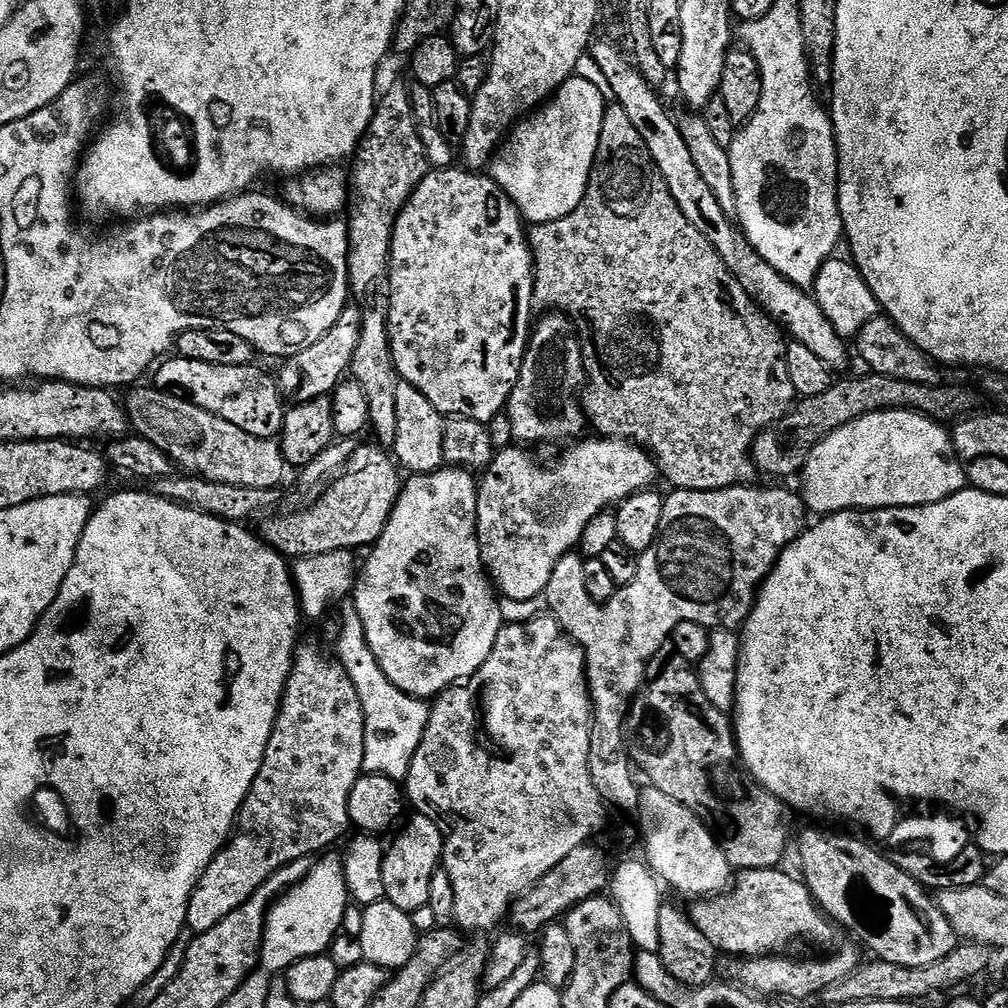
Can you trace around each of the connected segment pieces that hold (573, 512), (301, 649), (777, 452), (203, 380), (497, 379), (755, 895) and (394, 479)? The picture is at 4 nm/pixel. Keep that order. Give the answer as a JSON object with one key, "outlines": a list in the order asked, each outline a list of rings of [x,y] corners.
{"outlines":[[[[589,438],[581,439],[579,443],[573,447],[577,447],[573,452],[568,452],[561,458],[560,464],[552,464],[549,468],[543,468],[543,466],[528,453],[531,451],[525,450],[523,447],[512,446],[516,448],[504,448],[501,452],[499,449],[492,457],[491,466],[483,473],[484,480],[482,476],[482,479],[479,481],[476,533],[480,539],[482,562],[493,585],[509,600],[534,600],[543,597],[546,586],[550,582],[550,574],[554,574],[554,566],[558,566],[560,559],[579,545],[586,526],[590,526],[590,522],[594,522],[594,518],[598,518],[598,514],[615,509],[617,506],[623,504],[624,501],[630,499],[635,492],[651,489],[653,485],[655,485],[652,483],[655,482],[656,476],[658,480],[658,465],[652,453],[641,448],[639,444],[634,444],[631,440],[614,440],[611,438],[588,439]]],[[[301,643],[292,657],[292,672],[284,688],[284,697],[280,700],[280,709],[266,746],[264,761],[258,770],[258,778],[254,778],[254,786],[250,786],[240,807],[238,831],[212,859],[196,883],[188,903],[187,927],[199,934],[218,926],[230,910],[238,910],[238,906],[245,904],[258,886],[266,882],[266,878],[290,862],[315,857],[315,852],[323,853],[328,850],[323,848],[342,839],[344,831],[350,828],[350,790],[354,790],[354,782],[358,782],[364,772],[365,750],[364,711],[358,690],[354,690],[354,682],[350,682],[350,674],[346,674],[335,655],[327,656],[316,644]]],[[[868,374],[865,380],[844,379],[848,378],[837,379],[832,388],[822,394],[803,397],[788,415],[760,434],[752,445],[752,460],[763,475],[764,472],[768,476],[803,473],[804,463],[827,436],[834,430],[861,420],[870,412],[891,412],[893,408],[902,408],[906,412],[920,412],[929,416],[937,424],[952,426],[977,415],[982,408],[979,391],[976,393],[972,388],[959,388],[958,385],[947,382],[923,384],[875,374]]],[[[179,358],[167,360],[155,369],[157,372],[154,384],[160,391],[175,392],[192,400],[202,406],[202,410],[210,410],[210,414],[218,414],[218,418],[226,418],[226,422],[242,426],[246,434],[254,434],[267,440],[279,437],[284,425],[286,400],[279,383],[273,377],[271,380],[262,369],[256,368],[255,363],[246,366],[210,366],[210,362]]],[[[463,166],[437,168],[429,171],[422,182],[414,190],[414,194],[406,202],[406,206],[396,219],[392,235],[392,273],[388,279],[392,301],[388,307],[388,337],[392,343],[392,364],[401,380],[410,382],[445,418],[470,418],[486,425],[493,423],[496,415],[505,411],[514,386],[520,377],[524,355],[528,349],[529,339],[534,331],[534,301],[536,299],[536,261],[532,248],[528,245],[528,232],[525,221],[516,204],[494,182],[491,175],[480,170],[469,170]]],[[[783,867],[774,868],[746,868],[739,873],[735,881],[733,896],[729,894],[717,894],[707,898],[700,898],[696,904],[690,908],[692,921],[710,938],[710,942],[715,946],[717,953],[729,952],[732,956],[739,958],[755,958],[757,956],[770,956],[773,954],[784,954],[789,950],[795,940],[804,939],[808,944],[828,944],[835,938],[837,929],[833,921],[824,914],[819,904],[812,898],[812,892],[803,879],[791,876],[788,872],[783,872]]],[[[380,452],[376,460],[368,460],[361,468],[353,467],[345,471],[310,506],[292,510],[296,512],[289,516],[269,515],[263,521],[264,543],[292,562],[307,556],[330,554],[334,550],[367,549],[375,545],[386,530],[402,487],[401,469],[389,453],[388,456]]]]}

